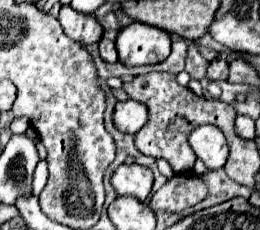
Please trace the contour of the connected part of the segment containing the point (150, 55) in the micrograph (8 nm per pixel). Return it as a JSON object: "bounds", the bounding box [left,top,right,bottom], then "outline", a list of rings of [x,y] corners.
{"bounds":[117,22,171,66],"outline":[[[133,22],[125,26],[117,40],[119,60],[125,66],[143,66],[163,62],[171,52],[171,40],[165,30],[155,26],[145,26],[141,22]]]}

